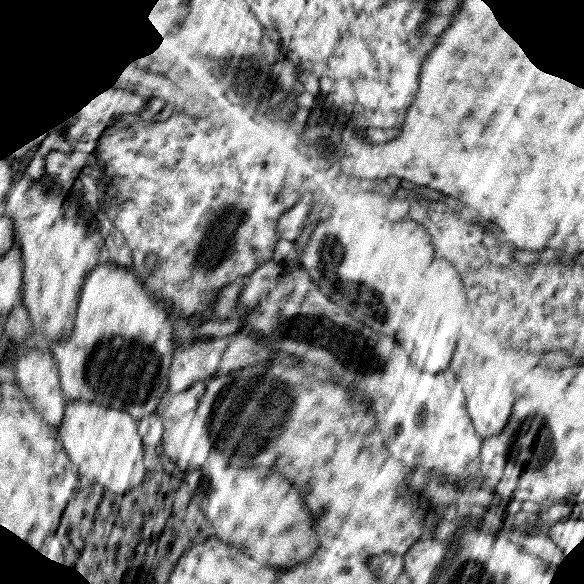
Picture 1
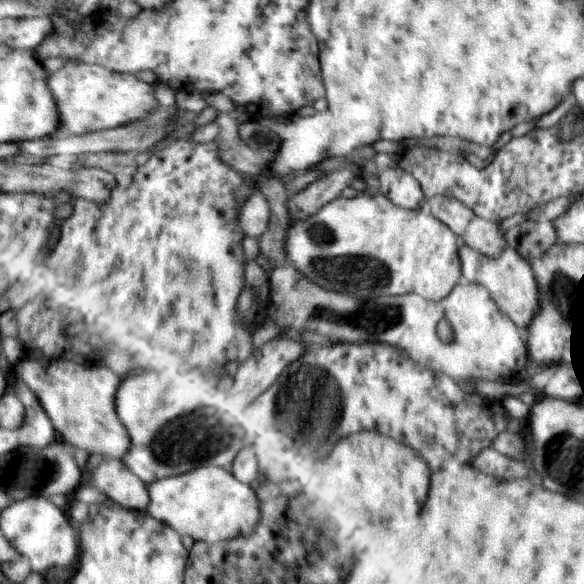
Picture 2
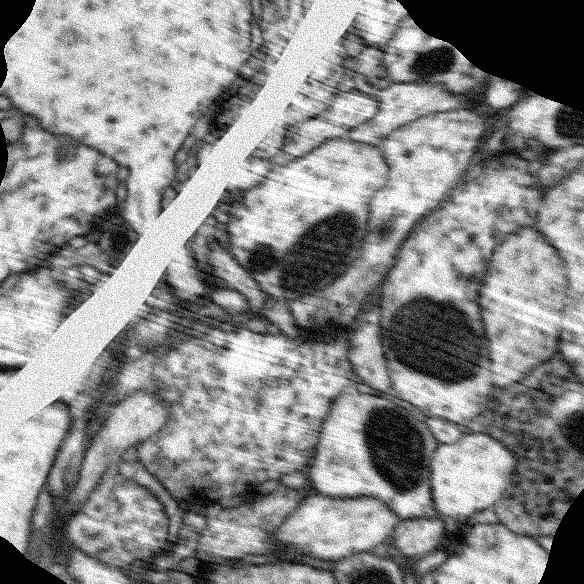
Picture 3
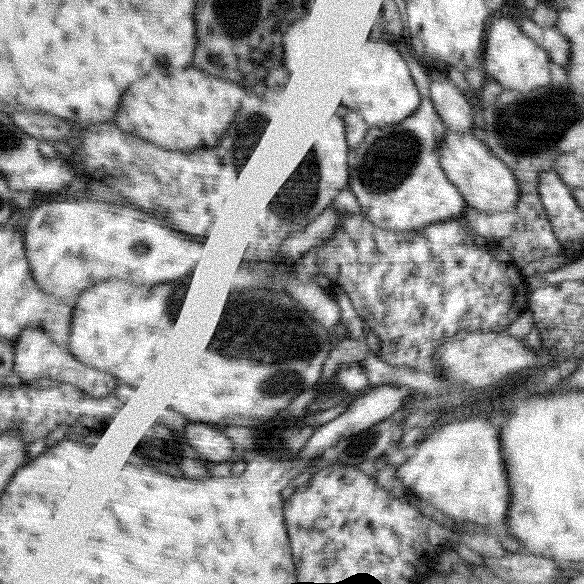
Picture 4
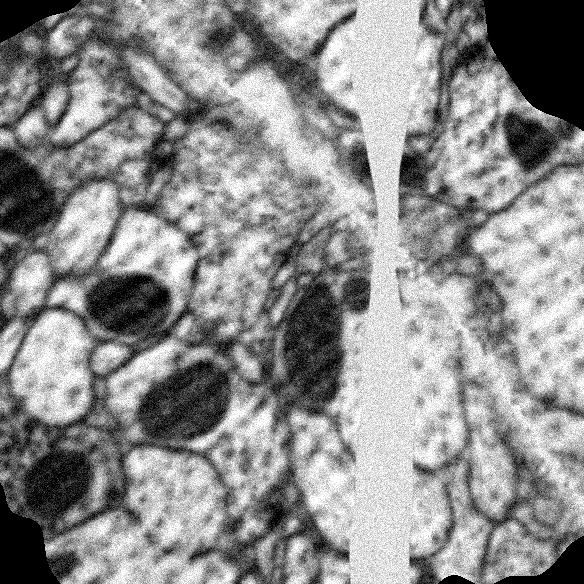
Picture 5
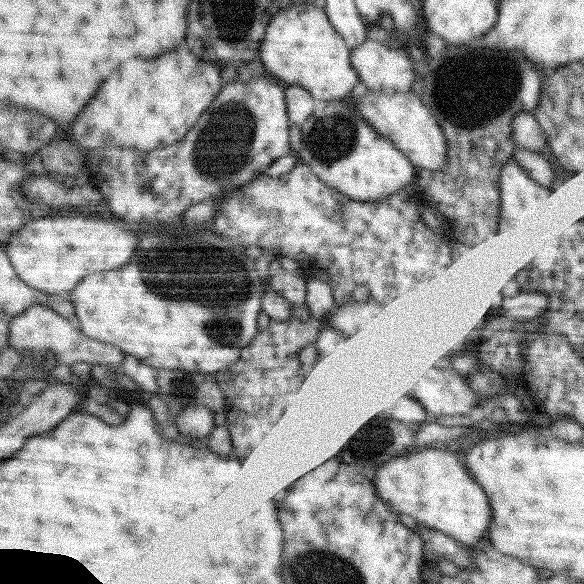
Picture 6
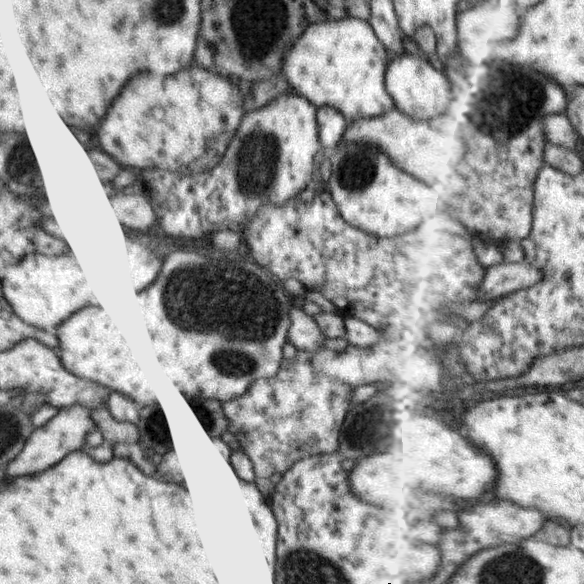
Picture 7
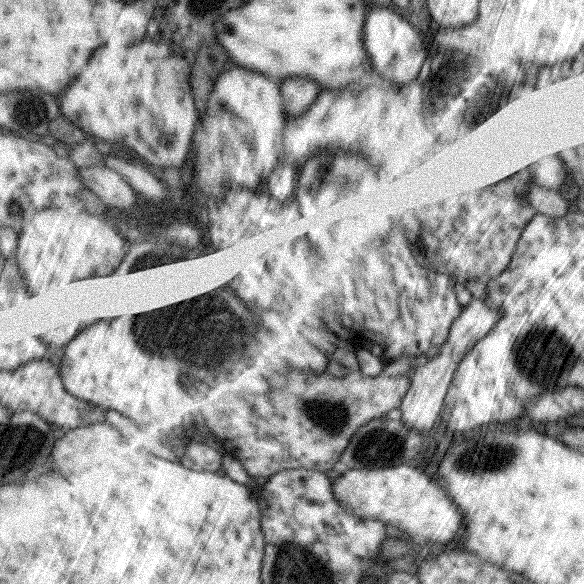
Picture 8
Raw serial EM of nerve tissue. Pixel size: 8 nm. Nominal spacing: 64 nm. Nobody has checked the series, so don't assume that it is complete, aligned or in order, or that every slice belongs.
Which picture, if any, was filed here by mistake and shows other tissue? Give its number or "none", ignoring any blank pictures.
none

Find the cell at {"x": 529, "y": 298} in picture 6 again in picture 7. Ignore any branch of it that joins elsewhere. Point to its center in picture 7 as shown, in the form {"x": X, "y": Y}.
{"x": 501, "y": 280}

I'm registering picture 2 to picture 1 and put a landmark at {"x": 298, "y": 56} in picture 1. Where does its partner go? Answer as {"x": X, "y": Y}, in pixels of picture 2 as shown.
{"x": 187, "y": 82}

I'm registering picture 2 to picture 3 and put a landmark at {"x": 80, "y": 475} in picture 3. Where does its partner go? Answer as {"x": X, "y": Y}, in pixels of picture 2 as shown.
{"x": 32, "y": 167}

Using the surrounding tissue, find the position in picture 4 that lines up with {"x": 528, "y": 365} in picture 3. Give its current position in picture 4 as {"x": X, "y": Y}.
{"x": 221, "y": 83}

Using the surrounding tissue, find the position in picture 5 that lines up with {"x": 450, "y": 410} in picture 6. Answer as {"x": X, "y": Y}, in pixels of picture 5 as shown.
{"x": 286, "y": 106}

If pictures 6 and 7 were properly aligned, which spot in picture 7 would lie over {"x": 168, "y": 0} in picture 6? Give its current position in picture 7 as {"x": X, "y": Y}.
{"x": 185, "y": 18}

